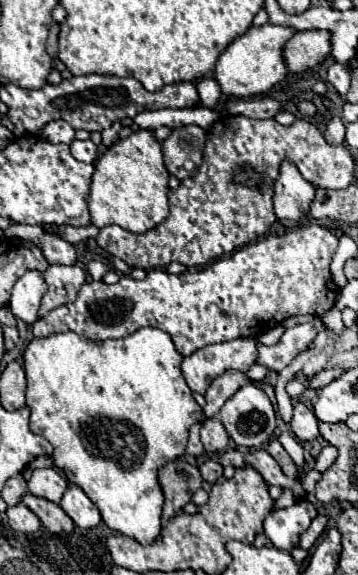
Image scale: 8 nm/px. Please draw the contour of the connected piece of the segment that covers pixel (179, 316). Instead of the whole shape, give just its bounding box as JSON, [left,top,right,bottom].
[32,223,338,355]

